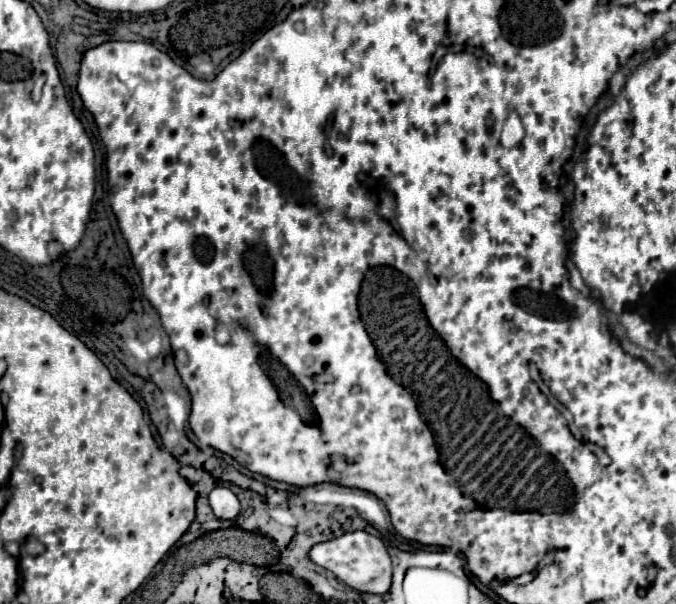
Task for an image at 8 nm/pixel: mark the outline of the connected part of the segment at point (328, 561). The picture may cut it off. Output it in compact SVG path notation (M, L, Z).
M363 530L347 532L339 538L315 544L309 550L309 558L315 564L331 570L343 582L391 582L391 558L385 544L377 536L371 536Z

